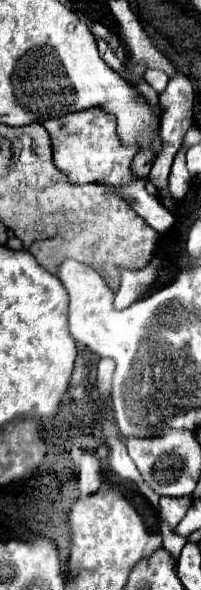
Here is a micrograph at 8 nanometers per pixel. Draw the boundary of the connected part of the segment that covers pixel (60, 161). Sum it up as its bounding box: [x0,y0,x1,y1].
[43,110,137,186]

